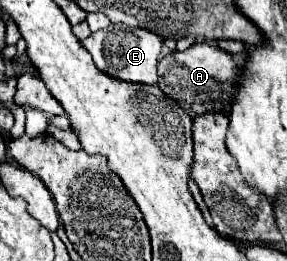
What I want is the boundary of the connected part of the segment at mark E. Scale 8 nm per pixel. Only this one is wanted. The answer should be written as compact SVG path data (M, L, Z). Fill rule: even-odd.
M110 24L104 30L98 30L96 34L90 34L86 40L82 40L82 46L92 54L94 64L98 70L104 70L104 74L134 82L134 84L156 84L156 64L162 48L162 38L150 30L144 28L128 28L122 24Z

